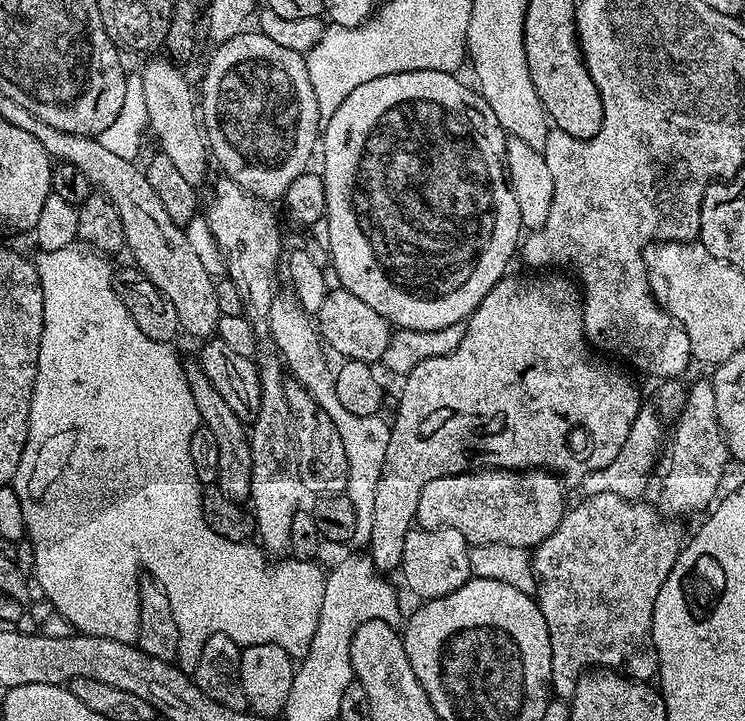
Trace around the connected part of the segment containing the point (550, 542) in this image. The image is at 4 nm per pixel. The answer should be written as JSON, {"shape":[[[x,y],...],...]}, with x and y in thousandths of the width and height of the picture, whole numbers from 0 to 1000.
{"shape":[[[797,685],[796,688],[784,688],[780,695],[780,699],[773,699],[769,705],[766,700],[758,709],[749,735],[744,735],[744,741],[738,741],[738,746],[733,746],[729,755],[719,756],[713,767],[713,782],[718,798],[722,800],[722,836],[733,857],[733,874],[738,879],[738,929],[741,931],[738,954],[745,964],[748,960],[752,964],[748,967],[757,974],[766,972],[779,938],[791,929],[820,929],[834,938],[843,939],[844,943],[860,946],[874,945],[885,933],[883,907],[875,883],[878,835],[883,829],[883,818],[889,818],[889,807],[894,807],[894,802],[899,796],[905,779],[913,771],[914,759],[921,749],[921,743],[917,743],[902,728],[906,725],[898,724],[877,700],[875,706],[872,700],[864,699],[866,696],[830,691],[830,685]]]}

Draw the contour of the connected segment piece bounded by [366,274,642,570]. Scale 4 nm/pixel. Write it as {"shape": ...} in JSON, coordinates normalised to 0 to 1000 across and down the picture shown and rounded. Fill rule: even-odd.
{"shape":[[[679,380],[647,413],[647,419],[627,442],[626,466],[615,476],[613,484],[592,495],[572,497],[556,508],[541,523],[542,540],[537,544],[537,562],[532,566],[532,584],[525,584],[523,613],[518,619],[518,641],[513,641],[513,663],[507,663],[507,680],[502,689],[502,713],[497,718],[499,734],[494,738],[493,770],[510,789],[536,789],[540,779],[540,757],[545,757],[545,741],[556,731],[561,691],[566,691],[566,674],[572,669],[583,669],[583,663],[608,660],[635,652],[670,649],[672,652],[734,652],[758,667],[777,669],[787,657],[797,652],[808,652],[824,641],[830,624],[840,614],[840,602],[846,602],[846,591],[851,591],[851,580],[856,580],[862,556],[859,544],[848,534],[843,521],[836,521],[821,505],[815,505],[789,476],[784,463],[784,417],[781,405],[766,387],[752,383],[757,380],[709,380],[714,383],[687,383]]]}

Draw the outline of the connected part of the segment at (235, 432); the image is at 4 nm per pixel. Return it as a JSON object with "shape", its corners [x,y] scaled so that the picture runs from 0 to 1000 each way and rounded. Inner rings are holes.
{"shape":[[[248,503],[247,517],[250,530],[255,535],[255,546],[260,546],[260,558],[268,564],[272,592],[279,594],[282,602],[287,602],[287,607],[293,607],[293,652],[295,653],[293,675],[311,693],[332,695],[337,689],[336,666],[338,663],[338,612],[334,595],[329,584],[322,583],[319,574],[314,574],[314,569],[309,569],[303,552],[298,552],[298,546],[287,541],[287,530],[277,524],[267,503]]]}

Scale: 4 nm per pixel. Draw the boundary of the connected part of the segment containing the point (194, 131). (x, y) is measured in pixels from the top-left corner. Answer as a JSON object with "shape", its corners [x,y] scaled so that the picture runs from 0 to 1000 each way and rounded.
{"shape":[[[230,82],[204,83],[187,101],[191,108],[191,125],[196,129],[196,158],[199,178],[209,187],[213,209],[234,225],[234,230],[247,243],[250,252],[272,257],[274,243],[282,229],[282,207],[277,184],[266,160],[266,133],[252,118],[252,111],[240,100],[238,90]]]}

